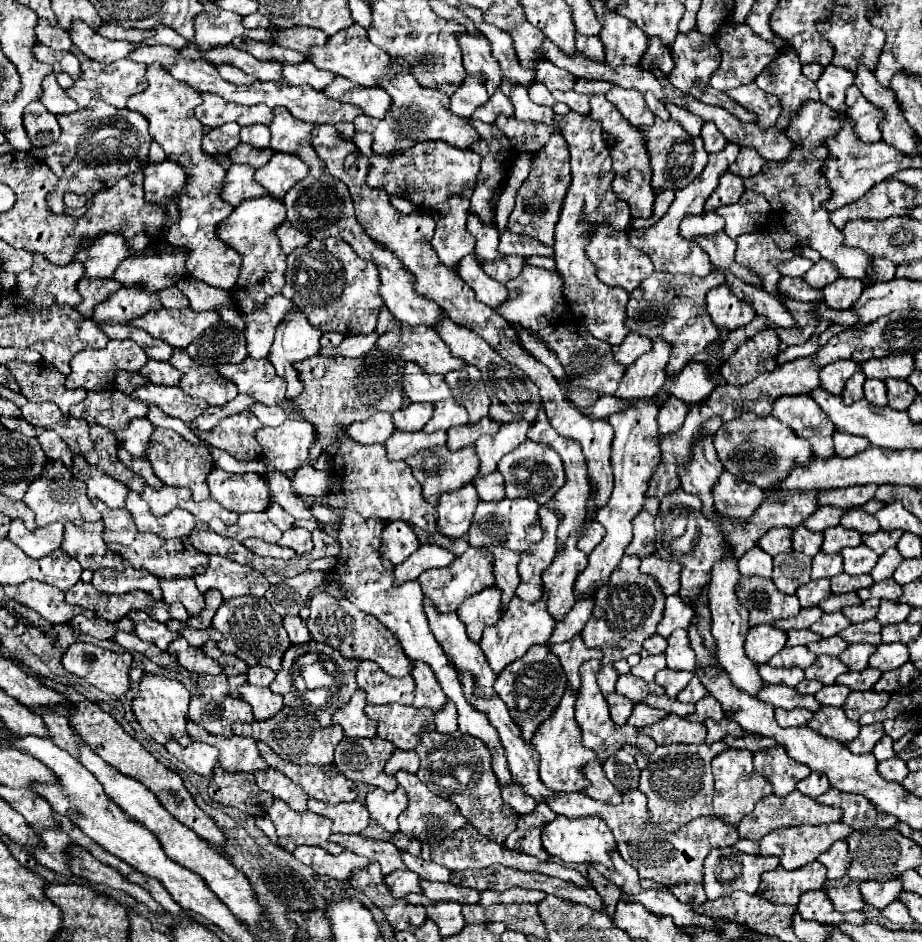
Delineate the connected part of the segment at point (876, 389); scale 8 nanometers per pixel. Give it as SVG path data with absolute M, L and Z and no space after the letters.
M866 379L864 393L866 393L866 399L870 403L876 403L876 405L886 405L888 403L888 399L886 399L886 385L880 379Z

